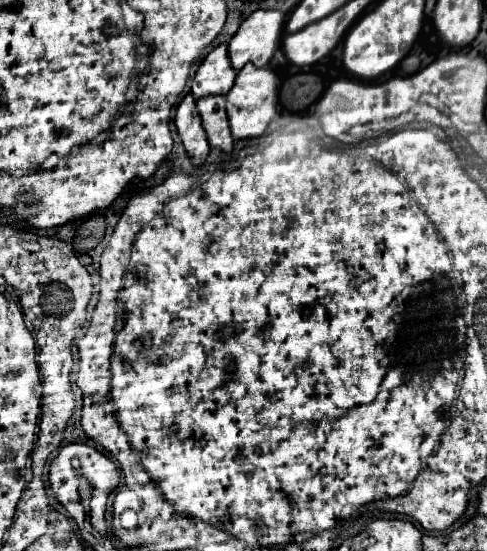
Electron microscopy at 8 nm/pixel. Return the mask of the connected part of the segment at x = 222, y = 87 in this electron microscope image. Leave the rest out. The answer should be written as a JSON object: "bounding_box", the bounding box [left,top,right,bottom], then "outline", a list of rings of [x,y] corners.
{"bounding_box":[191,44,237,100],"outline":[[[221,44],[215,50],[207,54],[207,58],[199,64],[191,94],[195,100],[203,96],[215,96],[215,94],[227,94],[235,82],[237,72],[233,70],[229,56],[227,56],[227,46]]]}

